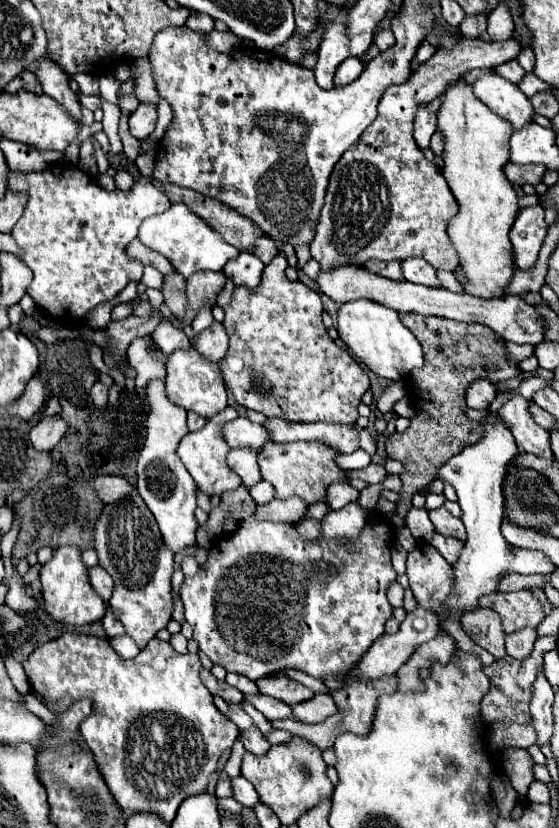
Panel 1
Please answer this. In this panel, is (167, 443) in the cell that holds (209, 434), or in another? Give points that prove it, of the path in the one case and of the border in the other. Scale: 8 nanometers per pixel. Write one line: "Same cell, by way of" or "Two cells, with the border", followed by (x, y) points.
Two cells, with the border (190, 431), (179, 442), (177, 454), (185, 468), (189, 471), (189, 474), (193, 477), (198, 489)

